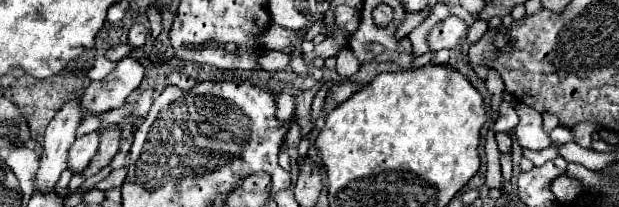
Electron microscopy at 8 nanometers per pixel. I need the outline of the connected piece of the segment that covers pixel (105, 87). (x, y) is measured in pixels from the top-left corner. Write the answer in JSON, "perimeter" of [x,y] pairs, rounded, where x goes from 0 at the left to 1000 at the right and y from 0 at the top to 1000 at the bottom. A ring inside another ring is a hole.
{"perimeter":[[[200,275],[194,304],[187,304],[187,333],[174,353],[165,391],[149,391],[132,469],[129,507],[142,546],[171,546],[178,527],[197,517],[204,469],[226,411],[233,372],[233,324],[213,285]]]}

